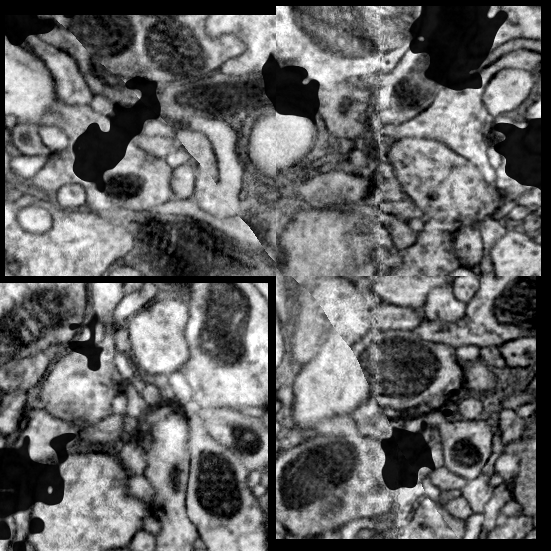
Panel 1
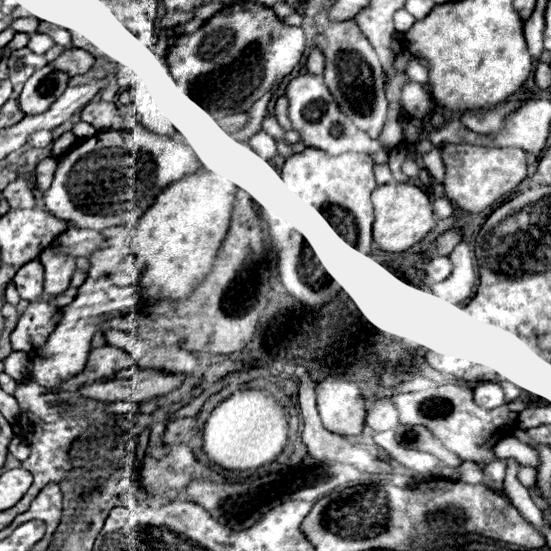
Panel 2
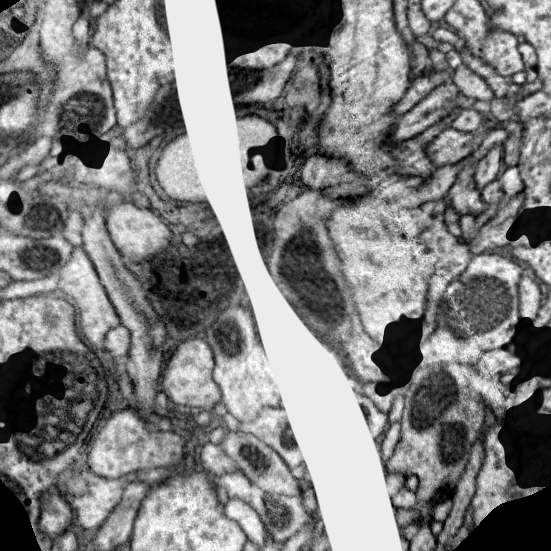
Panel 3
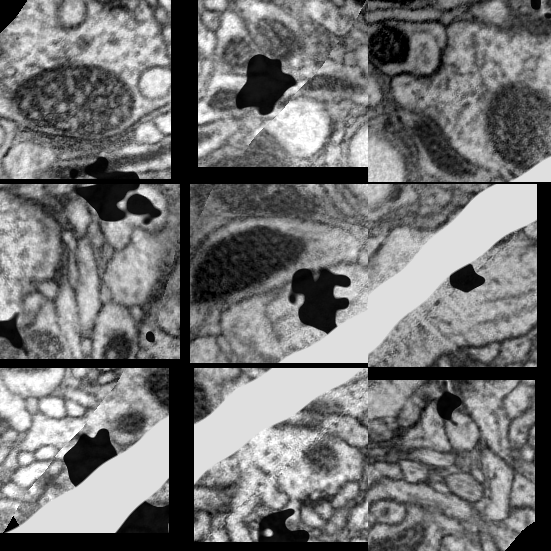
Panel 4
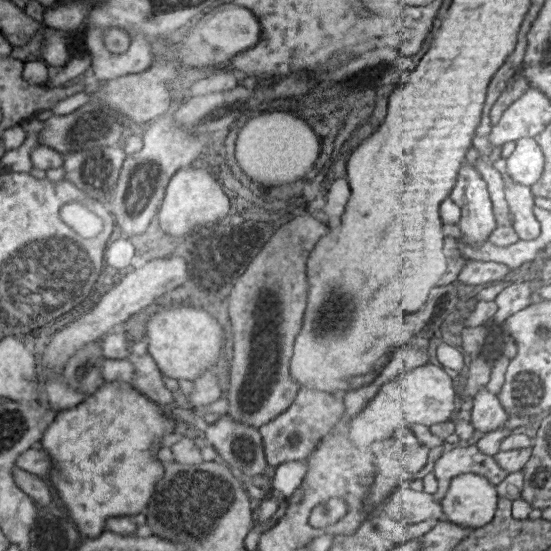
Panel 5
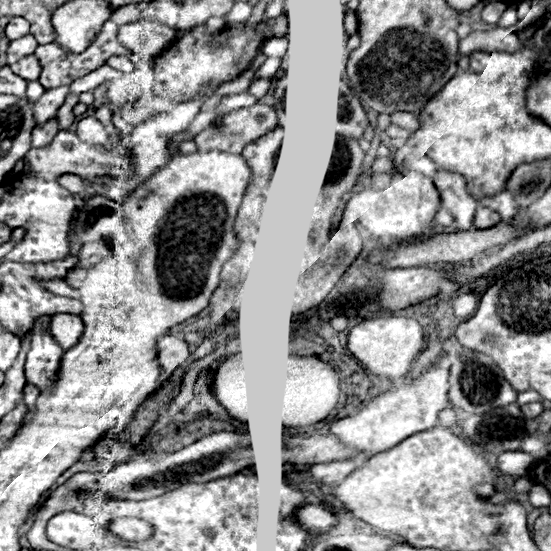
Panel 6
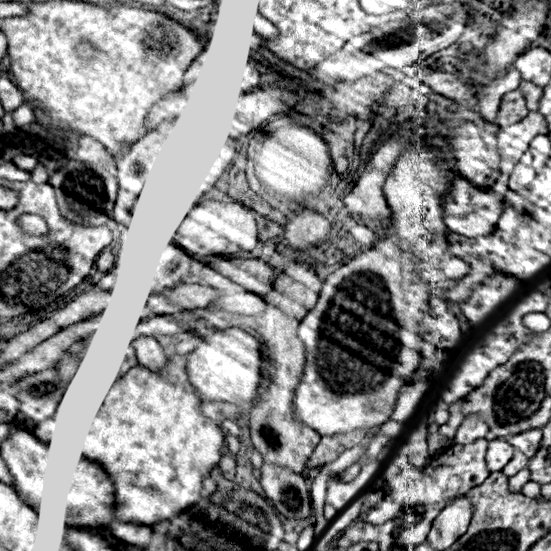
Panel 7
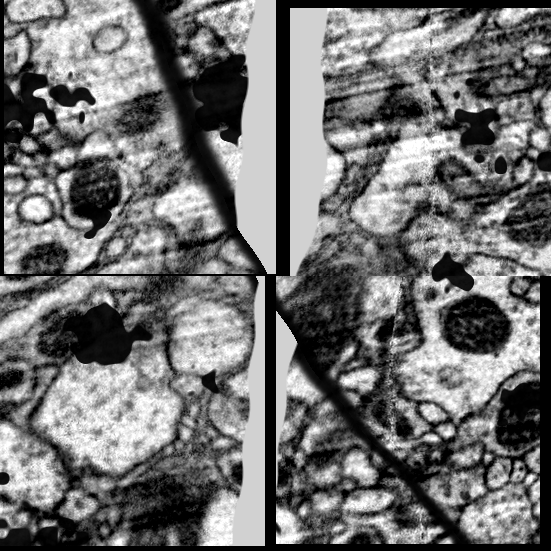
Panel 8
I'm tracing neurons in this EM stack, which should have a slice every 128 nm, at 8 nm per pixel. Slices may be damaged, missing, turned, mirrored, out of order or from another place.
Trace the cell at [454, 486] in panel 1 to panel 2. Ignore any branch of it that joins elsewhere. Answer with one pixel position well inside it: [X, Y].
[74, 60]

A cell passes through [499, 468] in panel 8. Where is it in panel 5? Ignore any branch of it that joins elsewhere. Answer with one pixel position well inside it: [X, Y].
[514, 462]

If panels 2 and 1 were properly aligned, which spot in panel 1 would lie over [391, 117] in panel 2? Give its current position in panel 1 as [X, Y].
[172, 438]

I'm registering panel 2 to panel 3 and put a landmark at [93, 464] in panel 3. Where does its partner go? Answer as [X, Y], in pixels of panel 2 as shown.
[523, 170]

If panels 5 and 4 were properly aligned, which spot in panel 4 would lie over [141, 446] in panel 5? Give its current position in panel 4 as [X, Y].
[35, 277]

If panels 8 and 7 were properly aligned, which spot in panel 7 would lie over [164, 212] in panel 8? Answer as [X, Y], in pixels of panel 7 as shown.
[183, 244]

